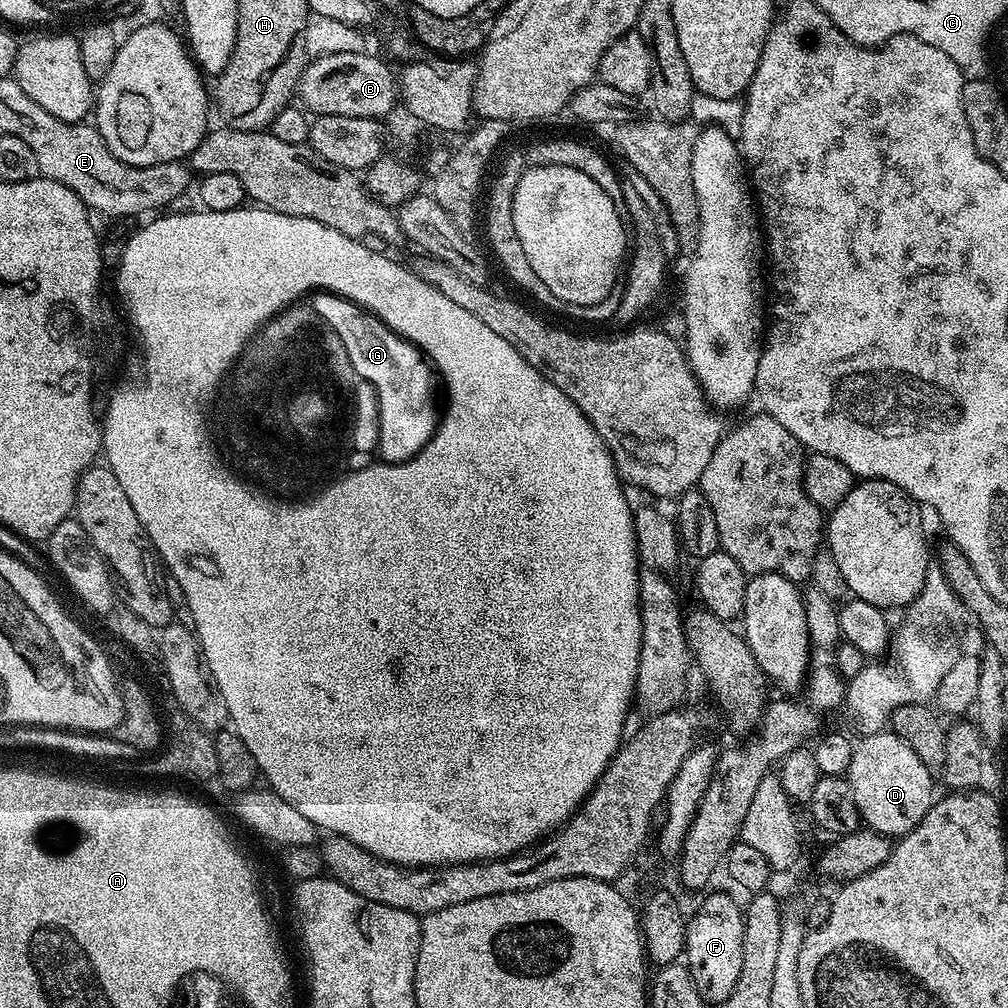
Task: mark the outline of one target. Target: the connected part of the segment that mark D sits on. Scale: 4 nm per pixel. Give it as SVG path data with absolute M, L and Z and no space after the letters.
M891 730L865 735L861 744L852 750L846 779L854 794L854 802L860 811L861 821L873 832L881 832L889 838L899 838L912 832L922 822L934 803L932 796L933 769L927 768L910 750L901 736Z

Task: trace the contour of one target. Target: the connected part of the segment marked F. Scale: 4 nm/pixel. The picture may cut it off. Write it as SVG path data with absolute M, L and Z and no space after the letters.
M711 892L707 893L704 905L693 916L691 913L687 921L683 959L705 1000L709 1005L720 1006L730 996L741 971L745 913L740 904L736 905L734 897L724 892Z

